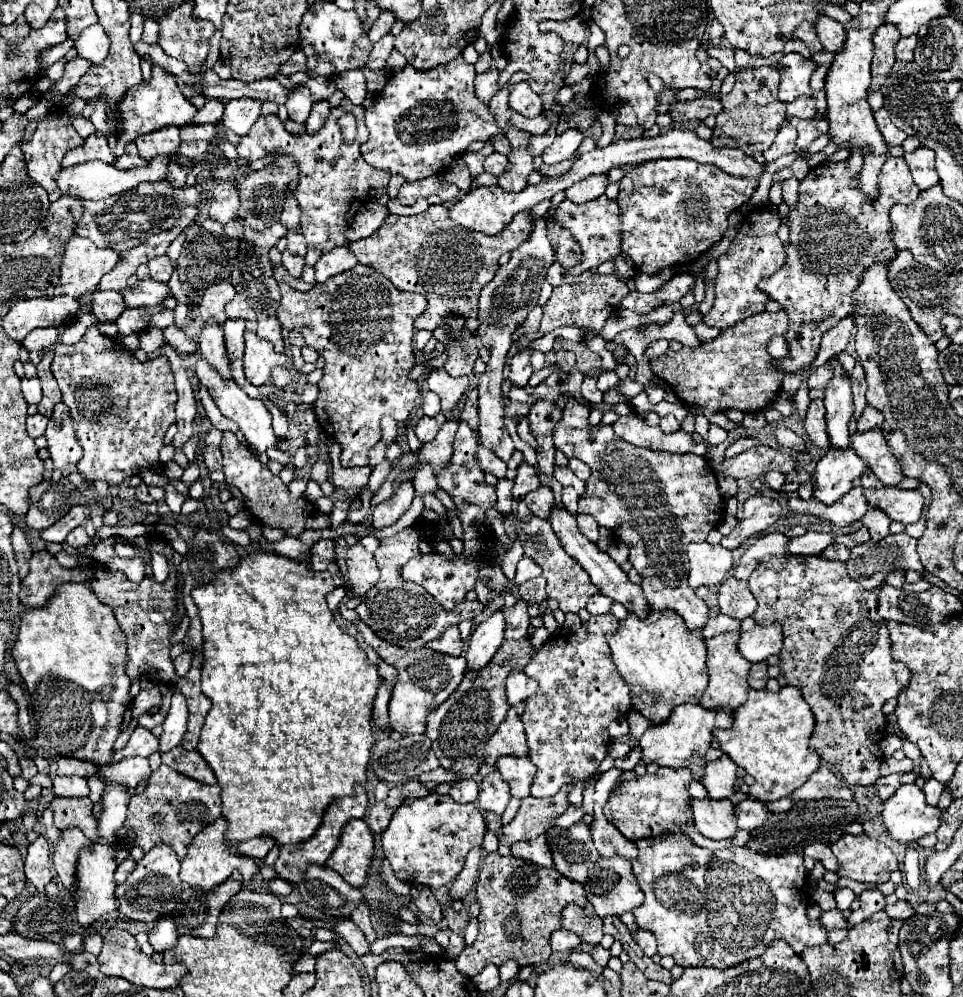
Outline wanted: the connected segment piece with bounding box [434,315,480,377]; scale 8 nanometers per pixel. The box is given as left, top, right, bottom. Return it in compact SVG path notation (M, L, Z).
M446 317L448 327L442 323L434 333L440 333L440 341L448 349L450 357L444 365L444 369L452 377L464 377L470 375L472 363L478 359L478 349L480 349L480 339L474 337L472 333L464 331L464 317Z

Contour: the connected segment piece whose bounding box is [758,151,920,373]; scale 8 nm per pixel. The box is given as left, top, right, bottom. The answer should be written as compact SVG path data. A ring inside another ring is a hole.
M852 151L846 161L824 163L810 169L800 181L798 207L790 211L788 259L780 271L762 279L758 285L790 315L790 329L786 333L790 357L774 361L776 367L782 367L788 373L810 365L820 349L822 335L852 311L850 293L856 289L864 267L868 263L892 261L896 257L888 211L894 203L912 203L920 193L904 157L888 157L880 171L880 197L872 205L856 187L860 167L862 153Z

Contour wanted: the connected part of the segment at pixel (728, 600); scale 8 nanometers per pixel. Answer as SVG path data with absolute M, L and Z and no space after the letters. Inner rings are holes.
M728 577L718 591L718 607L720 607L720 613L724 615L746 619L756 611L756 599L746 581Z

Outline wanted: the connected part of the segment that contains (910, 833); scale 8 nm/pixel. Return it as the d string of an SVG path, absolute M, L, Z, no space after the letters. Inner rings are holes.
M916 785L900 787L882 805L882 819L888 833L902 843L914 843L926 833L934 833L944 817L936 805L928 805L922 789Z

